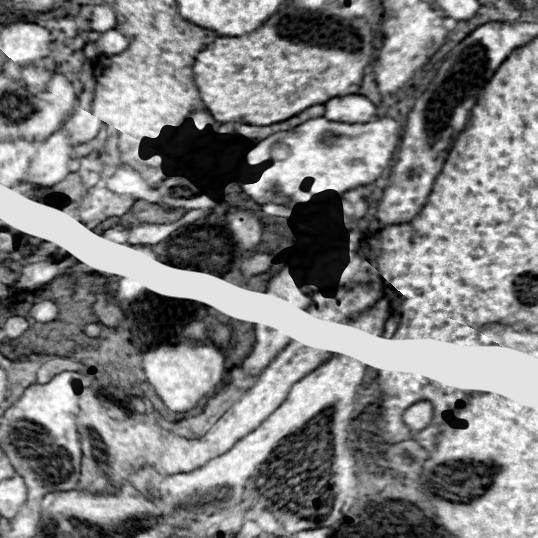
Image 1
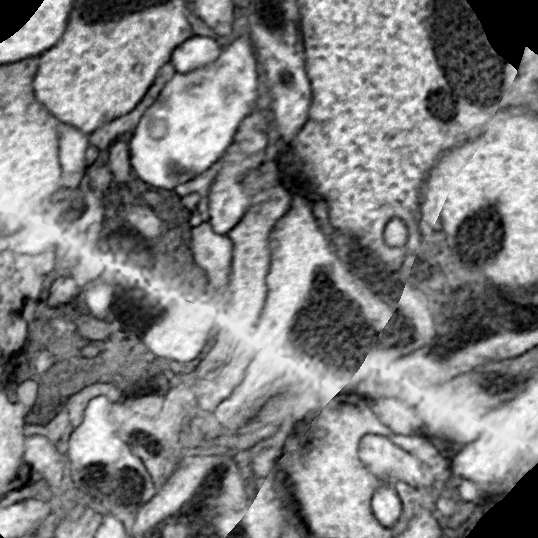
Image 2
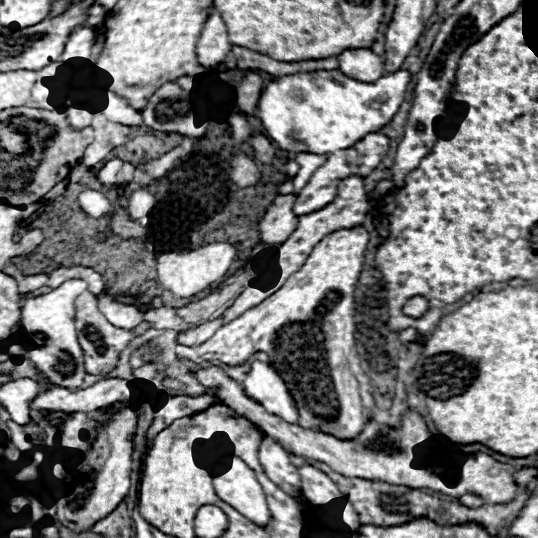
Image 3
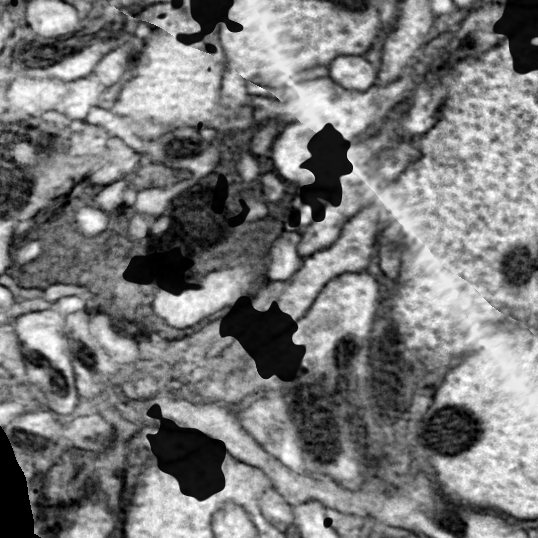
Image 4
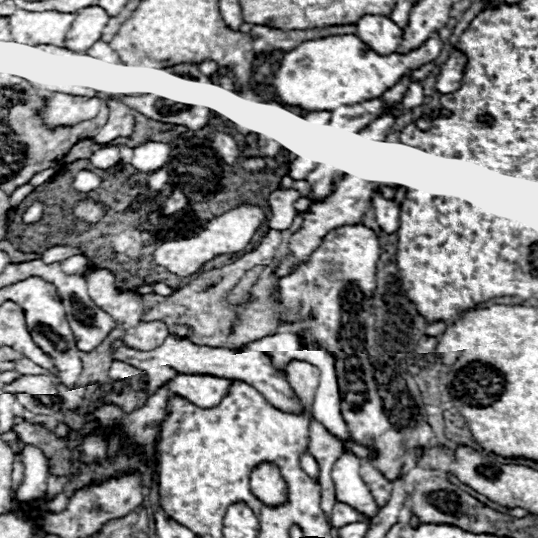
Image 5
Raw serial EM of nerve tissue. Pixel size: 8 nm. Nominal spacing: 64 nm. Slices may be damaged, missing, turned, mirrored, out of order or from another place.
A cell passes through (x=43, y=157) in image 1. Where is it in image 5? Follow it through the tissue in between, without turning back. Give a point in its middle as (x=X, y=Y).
(x=87, y=29)

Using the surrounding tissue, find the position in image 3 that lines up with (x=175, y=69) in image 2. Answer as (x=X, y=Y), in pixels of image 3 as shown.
(x=338, y=63)

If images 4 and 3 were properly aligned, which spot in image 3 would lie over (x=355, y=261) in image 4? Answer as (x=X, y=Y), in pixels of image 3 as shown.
(x=350, y=216)

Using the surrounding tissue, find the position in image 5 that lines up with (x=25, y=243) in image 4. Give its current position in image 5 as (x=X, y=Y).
(x=23, y=206)

